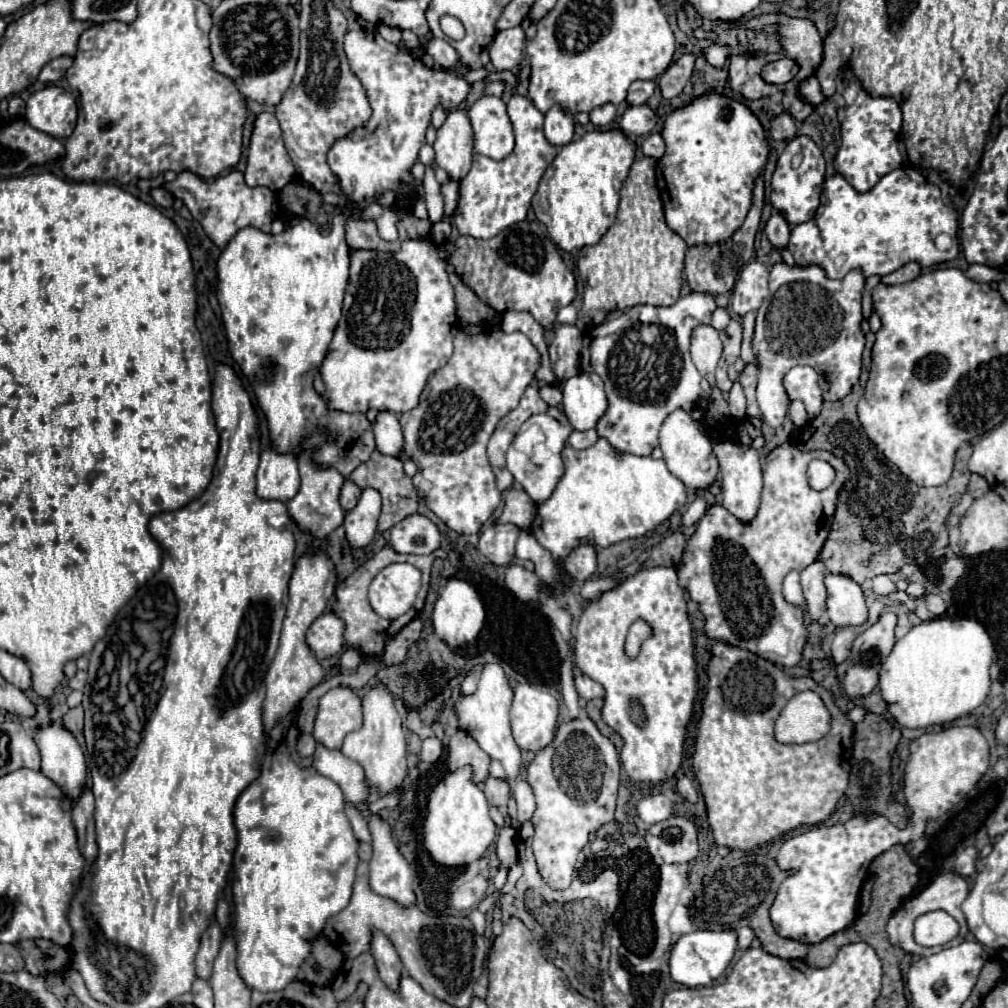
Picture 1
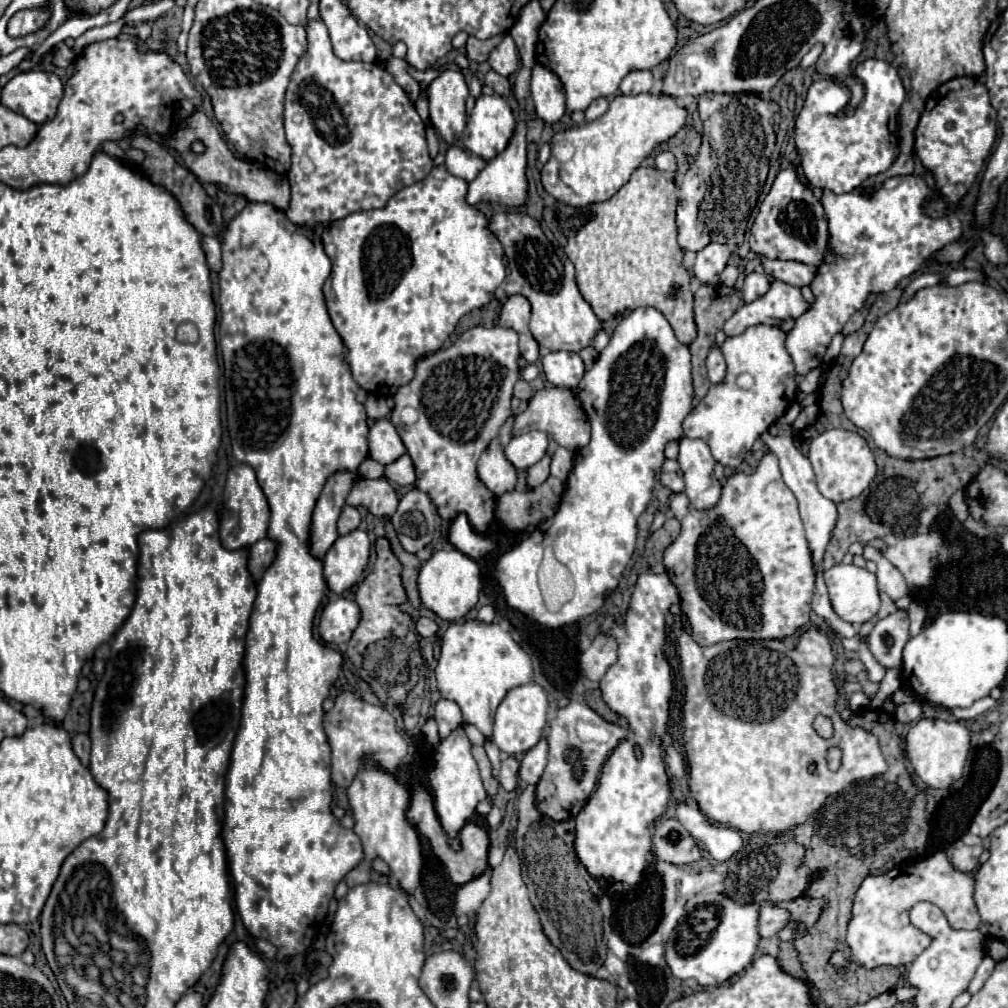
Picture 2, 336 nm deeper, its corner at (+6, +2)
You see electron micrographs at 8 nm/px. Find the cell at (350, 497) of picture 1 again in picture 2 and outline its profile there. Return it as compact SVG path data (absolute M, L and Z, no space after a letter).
M345 505L343 511L341 511L341 517L339 517L339 521L337 521L339 535L347 535L349 531L357 529L357 527L359 527L359 521L361 521L359 511L357 511L355 507L351 507L351 505Z

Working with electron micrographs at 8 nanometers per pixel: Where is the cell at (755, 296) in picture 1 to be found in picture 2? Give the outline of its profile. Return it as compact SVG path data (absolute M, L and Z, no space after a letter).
M749 273L745 277L745 285L743 285L743 301L753 303L755 299L759 299L761 295L765 295L769 291L769 285L771 285L771 281L767 275Z

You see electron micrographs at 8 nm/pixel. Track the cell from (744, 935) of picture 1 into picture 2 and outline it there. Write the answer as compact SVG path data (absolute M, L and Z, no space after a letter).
M763 903L759 907L759 935L771 937L777 931L781 931L789 921L789 913L777 905Z

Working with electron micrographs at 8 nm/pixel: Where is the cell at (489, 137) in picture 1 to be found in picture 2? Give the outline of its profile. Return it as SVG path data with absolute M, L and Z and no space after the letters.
M479 95L463 133L463 145L469 153L491 161L511 137L515 117L501 95Z

